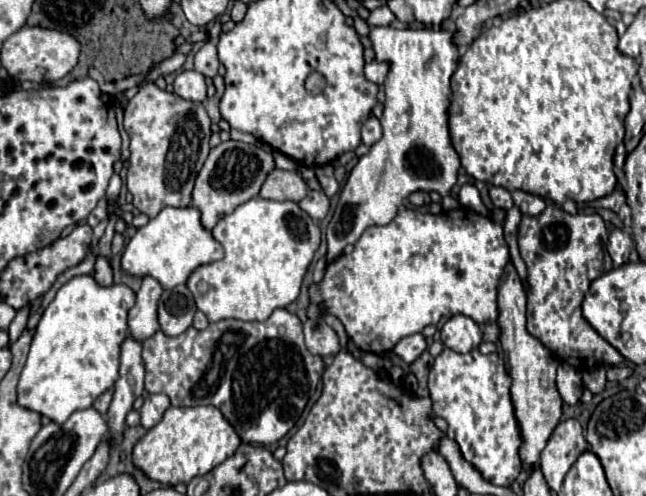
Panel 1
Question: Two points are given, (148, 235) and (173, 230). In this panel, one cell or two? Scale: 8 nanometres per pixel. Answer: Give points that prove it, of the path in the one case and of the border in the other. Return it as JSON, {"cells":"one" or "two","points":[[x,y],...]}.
{"cells":"one","points":[[160,225]]}

